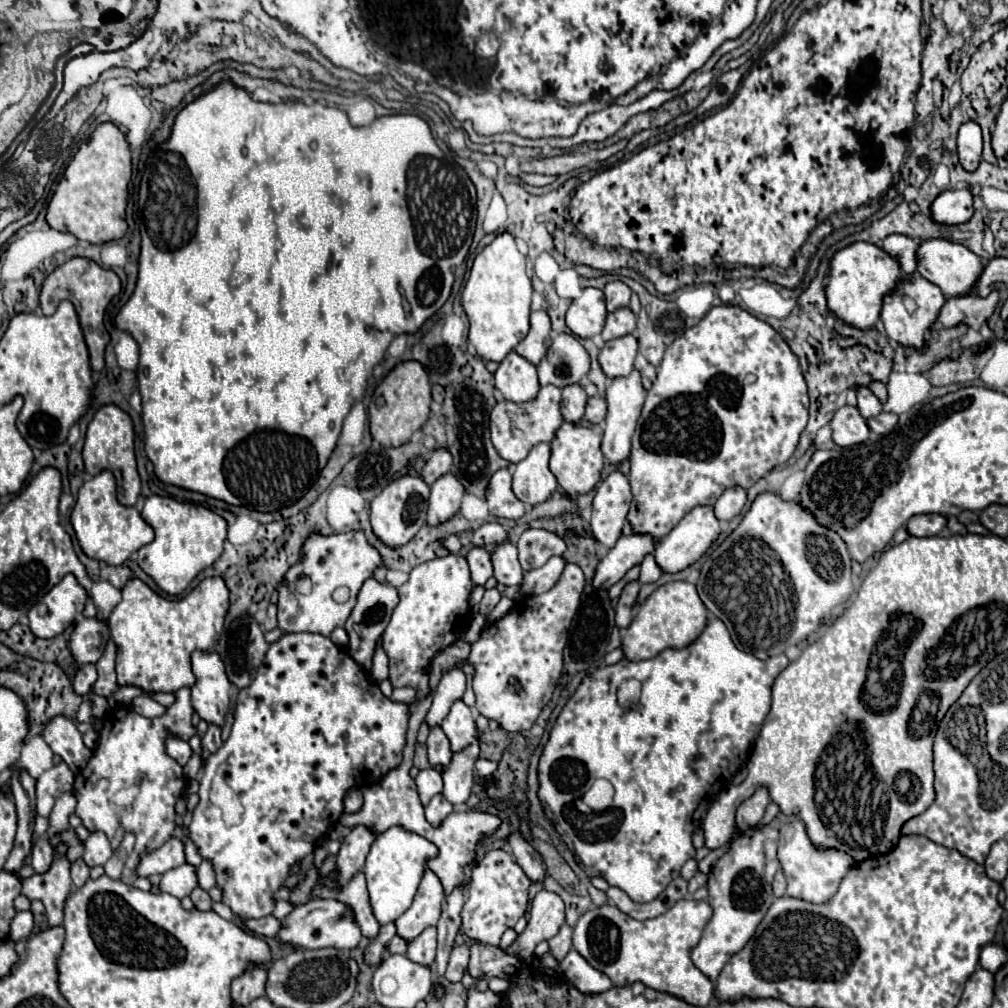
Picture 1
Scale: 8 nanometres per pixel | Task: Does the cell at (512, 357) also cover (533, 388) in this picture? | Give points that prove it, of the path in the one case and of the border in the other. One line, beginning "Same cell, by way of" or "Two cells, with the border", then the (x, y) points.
Same cell, by way of (524, 366)

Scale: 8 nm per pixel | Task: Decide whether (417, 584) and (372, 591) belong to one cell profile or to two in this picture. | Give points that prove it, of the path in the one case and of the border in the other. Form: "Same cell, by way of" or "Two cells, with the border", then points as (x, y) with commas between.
Two cells, with the border (382, 639), (383, 632), (385, 632), (391, 621), (393, 610), (399, 604), (398, 589)

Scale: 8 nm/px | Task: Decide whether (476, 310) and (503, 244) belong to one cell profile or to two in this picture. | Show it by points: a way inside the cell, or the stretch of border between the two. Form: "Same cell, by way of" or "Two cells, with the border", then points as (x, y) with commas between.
Same cell, by way of (486, 277)

